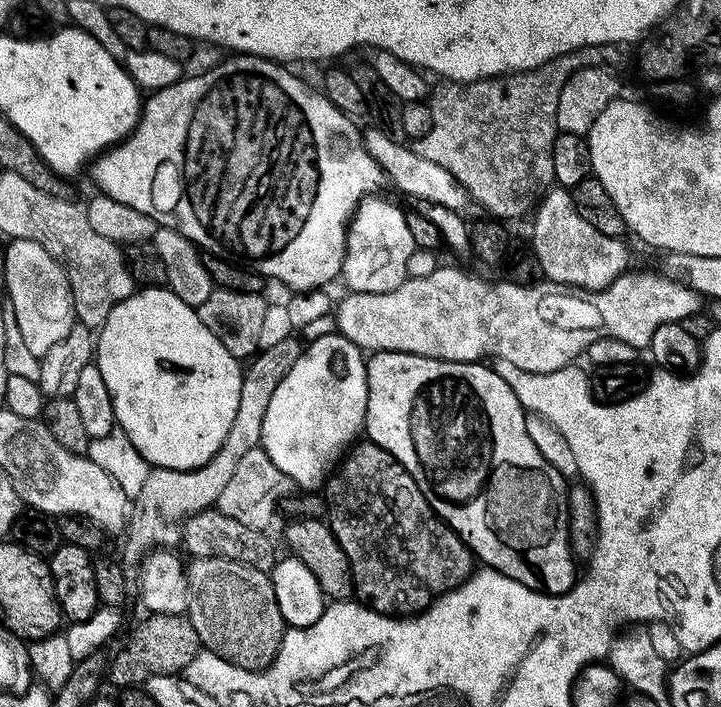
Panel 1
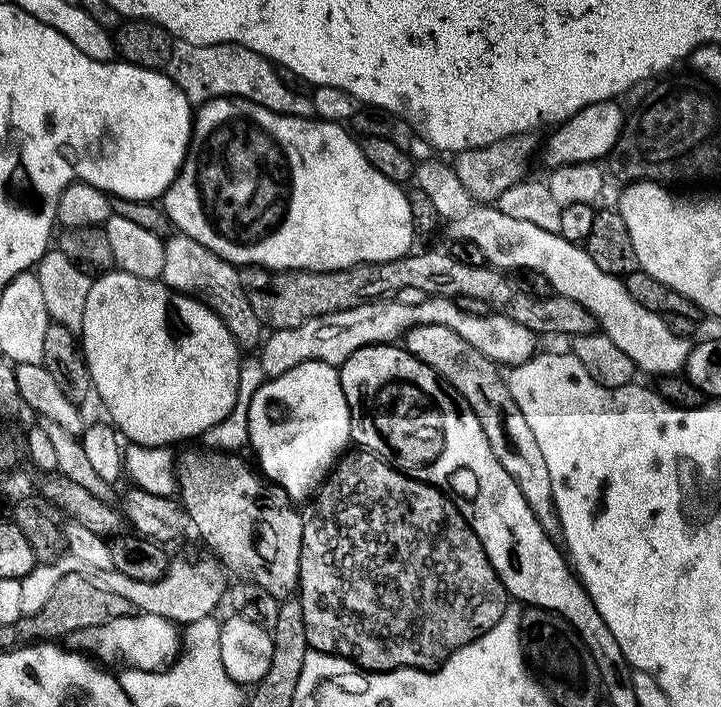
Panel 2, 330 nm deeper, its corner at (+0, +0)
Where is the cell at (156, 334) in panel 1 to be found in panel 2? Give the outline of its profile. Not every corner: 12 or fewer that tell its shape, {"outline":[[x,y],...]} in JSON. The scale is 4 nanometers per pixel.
{"outline":[[97,275],[79,335],[125,441],[203,437],[242,361],[203,302]]}

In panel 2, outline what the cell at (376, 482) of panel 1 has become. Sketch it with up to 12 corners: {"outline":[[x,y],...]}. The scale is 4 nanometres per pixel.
{"outline":[[345,451],[301,515],[311,651],[433,670],[510,605],[436,492]]}

